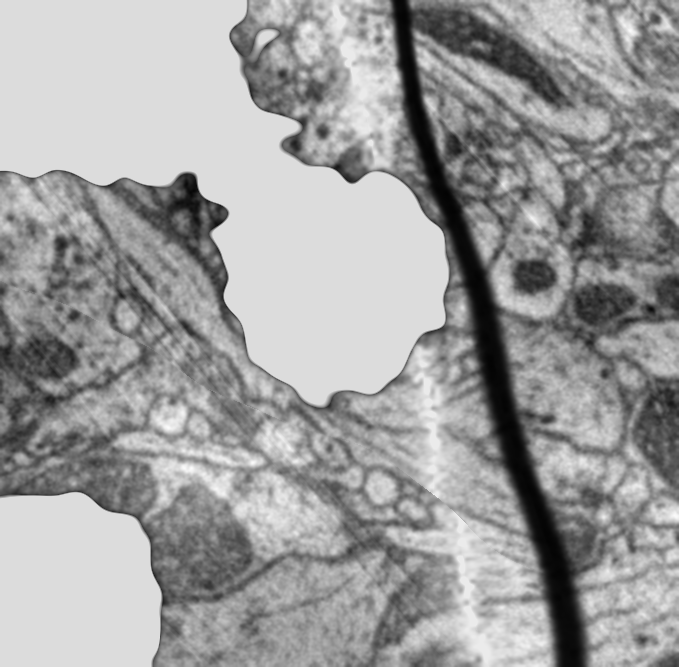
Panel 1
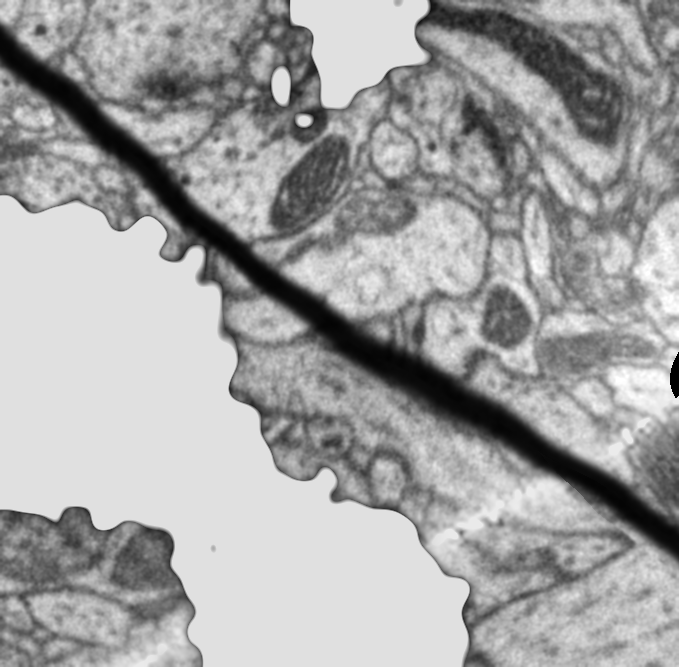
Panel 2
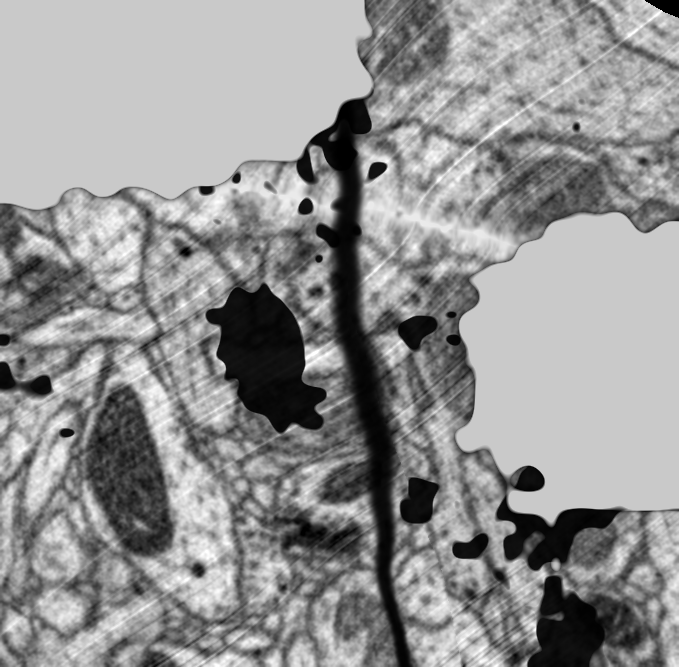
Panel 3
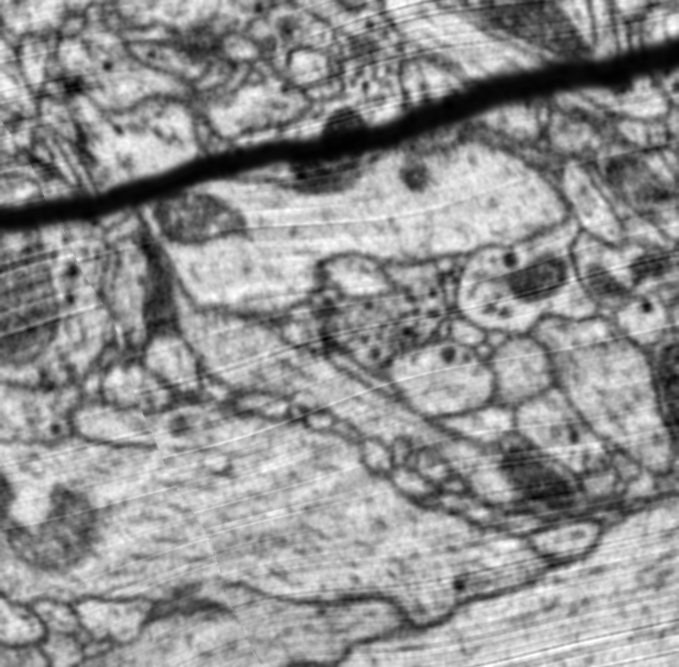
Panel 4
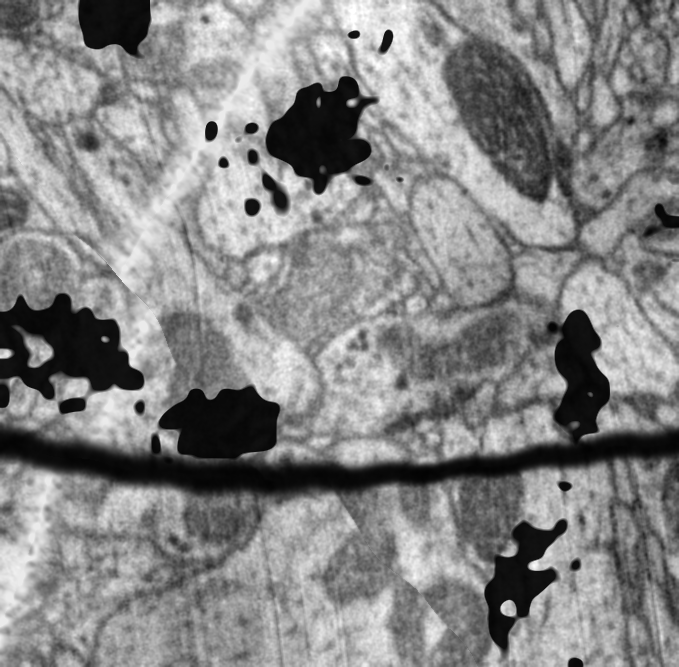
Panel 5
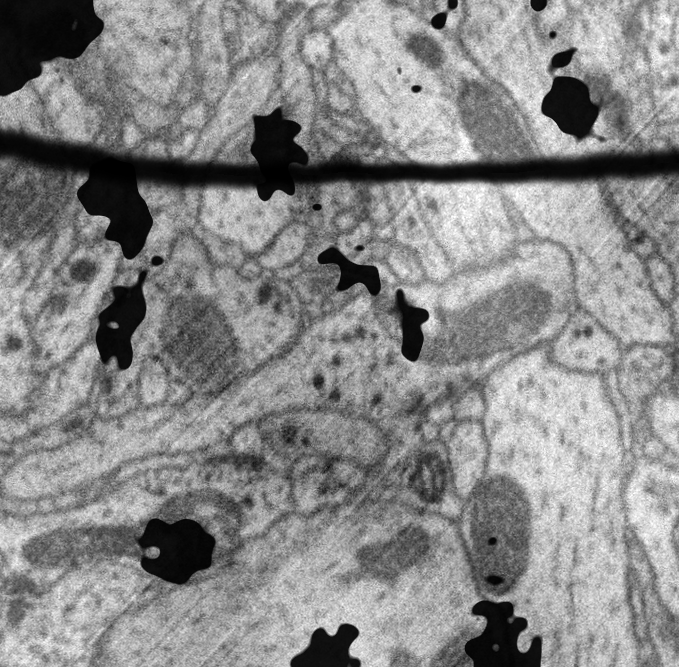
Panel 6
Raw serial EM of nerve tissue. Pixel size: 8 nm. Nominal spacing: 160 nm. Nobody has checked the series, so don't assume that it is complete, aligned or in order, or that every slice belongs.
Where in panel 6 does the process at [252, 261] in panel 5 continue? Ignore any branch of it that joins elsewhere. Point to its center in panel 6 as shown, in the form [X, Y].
[289, 247]

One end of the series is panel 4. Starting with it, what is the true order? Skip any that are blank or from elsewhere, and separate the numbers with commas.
4, 2, 1, 3, 5, 6

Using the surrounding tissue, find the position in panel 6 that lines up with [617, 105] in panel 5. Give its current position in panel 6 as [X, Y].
[617, 145]

